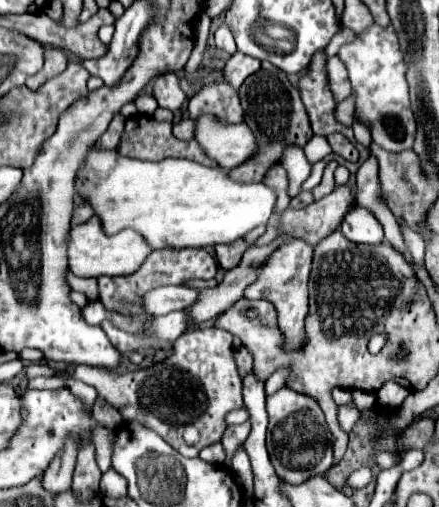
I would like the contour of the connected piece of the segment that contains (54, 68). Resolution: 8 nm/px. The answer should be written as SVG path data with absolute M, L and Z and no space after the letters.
M45 47L45 65L43 65L43 69L37 75L27 79L27 87L35 89L37 85L61 75L65 71L67 63L69 63L69 57L67 57L65 51L55 49L55 47Z

